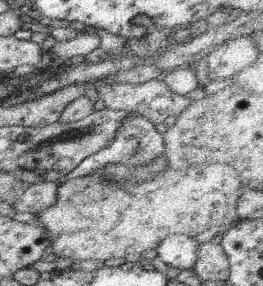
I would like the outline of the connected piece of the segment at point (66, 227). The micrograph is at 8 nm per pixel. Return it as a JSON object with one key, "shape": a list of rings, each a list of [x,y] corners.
{"shape":[[[204,165],[192,167],[188,171],[174,171],[167,167],[153,180],[141,184],[110,185],[100,181],[94,171],[87,174],[75,173],[64,177],[57,183],[57,202],[38,215],[38,224],[42,224],[49,238],[51,246],[47,253],[62,257],[70,257],[74,261],[94,259],[120,259],[132,253],[141,254],[158,247],[158,244],[170,235],[184,235],[192,237],[204,233],[208,229],[226,227],[237,219],[236,201],[240,197],[240,181],[232,167],[222,165]]]}

